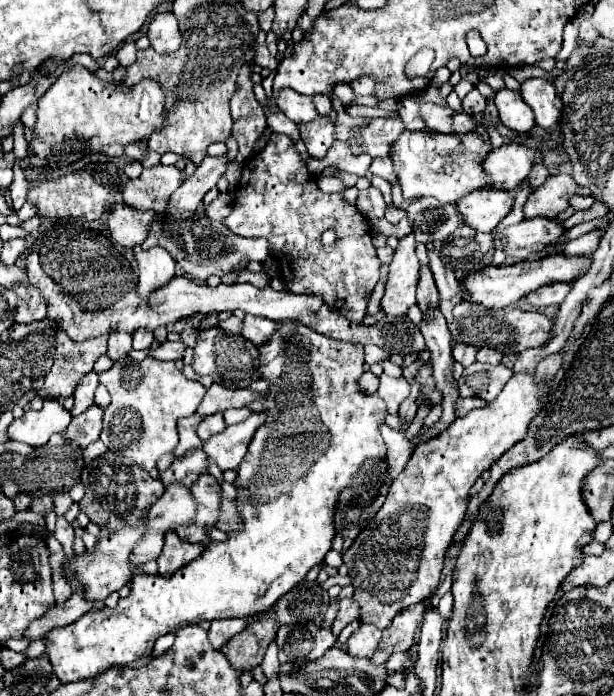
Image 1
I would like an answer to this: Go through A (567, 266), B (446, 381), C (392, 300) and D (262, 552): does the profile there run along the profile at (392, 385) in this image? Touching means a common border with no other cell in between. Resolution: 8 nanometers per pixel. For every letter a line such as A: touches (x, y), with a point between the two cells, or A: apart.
A: apart
B: apart
C: apart
D: touches (384, 401)

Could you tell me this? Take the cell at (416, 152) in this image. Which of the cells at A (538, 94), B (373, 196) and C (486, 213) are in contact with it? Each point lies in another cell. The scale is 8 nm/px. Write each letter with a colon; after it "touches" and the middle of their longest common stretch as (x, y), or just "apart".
A: apart
B: apart
C: touches (471, 192)

